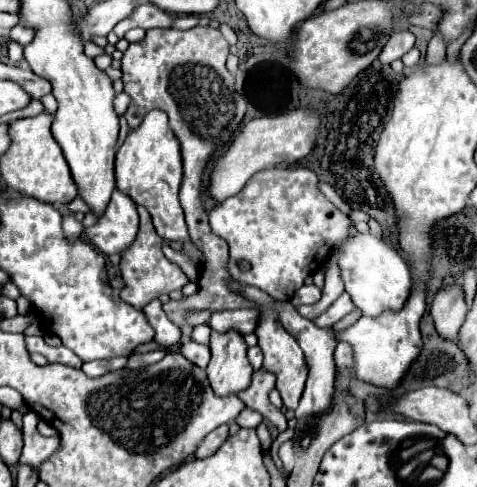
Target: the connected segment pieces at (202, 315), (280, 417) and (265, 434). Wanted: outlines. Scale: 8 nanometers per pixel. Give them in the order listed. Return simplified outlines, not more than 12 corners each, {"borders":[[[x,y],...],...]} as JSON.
{"borders":[[[188,311],[186,321],[194,327],[208,323],[210,311]],[[266,369],[238,397],[266,417],[278,433],[288,429],[286,417],[268,401],[274,375]],[[260,423],[256,433],[263,451],[268,453],[273,443],[268,427]]]}

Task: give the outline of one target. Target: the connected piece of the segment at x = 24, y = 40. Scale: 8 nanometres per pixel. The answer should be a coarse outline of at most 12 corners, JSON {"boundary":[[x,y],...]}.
{"boundary":[[18,23],[10,39],[24,47],[34,39],[32,27]]}

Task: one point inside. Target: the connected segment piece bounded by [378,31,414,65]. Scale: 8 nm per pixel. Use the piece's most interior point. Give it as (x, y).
(400, 43)

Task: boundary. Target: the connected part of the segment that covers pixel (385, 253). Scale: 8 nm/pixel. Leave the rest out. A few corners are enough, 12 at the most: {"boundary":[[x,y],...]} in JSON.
{"boundary":[[380,237],[346,239],[338,259],[362,315],[400,311],[412,275]]}

